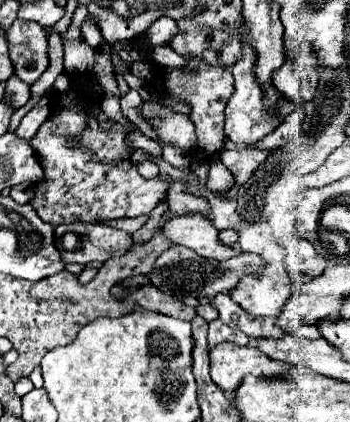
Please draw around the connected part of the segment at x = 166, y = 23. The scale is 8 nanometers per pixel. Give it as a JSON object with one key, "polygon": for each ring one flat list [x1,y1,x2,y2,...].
{"polygon":[[160,17,158,21,154,21,150,25,150,29,146,31,146,37,148,37,150,45,158,47,158,45,168,45,168,41,172,41,170,37,174,37,176,31,178,31,178,25,174,19]]}

